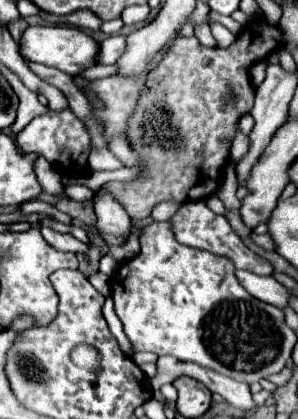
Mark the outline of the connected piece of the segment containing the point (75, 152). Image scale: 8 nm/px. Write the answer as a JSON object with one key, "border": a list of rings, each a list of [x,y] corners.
{"border":[[[65,109],[61,113],[47,111],[45,115],[35,117],[17,135],[17,145],[23,149],[23,153],[39,153],[39,155],[43,155],[61,173],[75,175],[75,173],[81,173],[81,171],[87,169],[87,155],[89,155],[91,139],[89,139],[87,127],[71,113],[71,109]]]}

